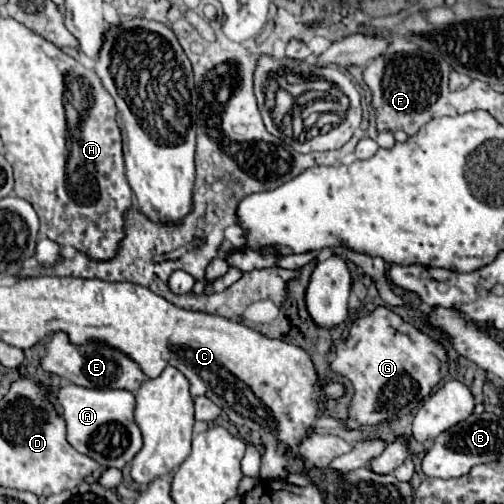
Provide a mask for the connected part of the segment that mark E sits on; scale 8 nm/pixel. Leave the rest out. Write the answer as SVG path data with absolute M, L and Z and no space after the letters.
M55 332L49 338L49 344L45 344L45 354L41 356L41 368L45 372L57 374L61 378L67 378L69 382L85 388L123 388L129 392L137 392L139 384L143 384L145 374L139 368L137 362L133 362L125 352L101 342L91 340L81 346L75 346L69 342L65 332Z

